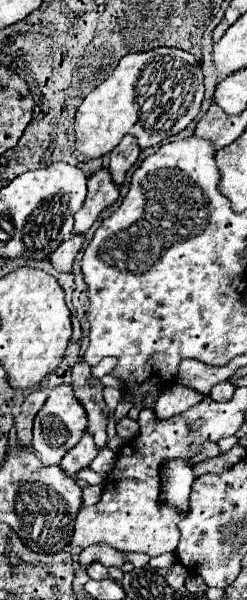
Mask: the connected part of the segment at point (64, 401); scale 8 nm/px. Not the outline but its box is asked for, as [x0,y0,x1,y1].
[32,384,86,464]

